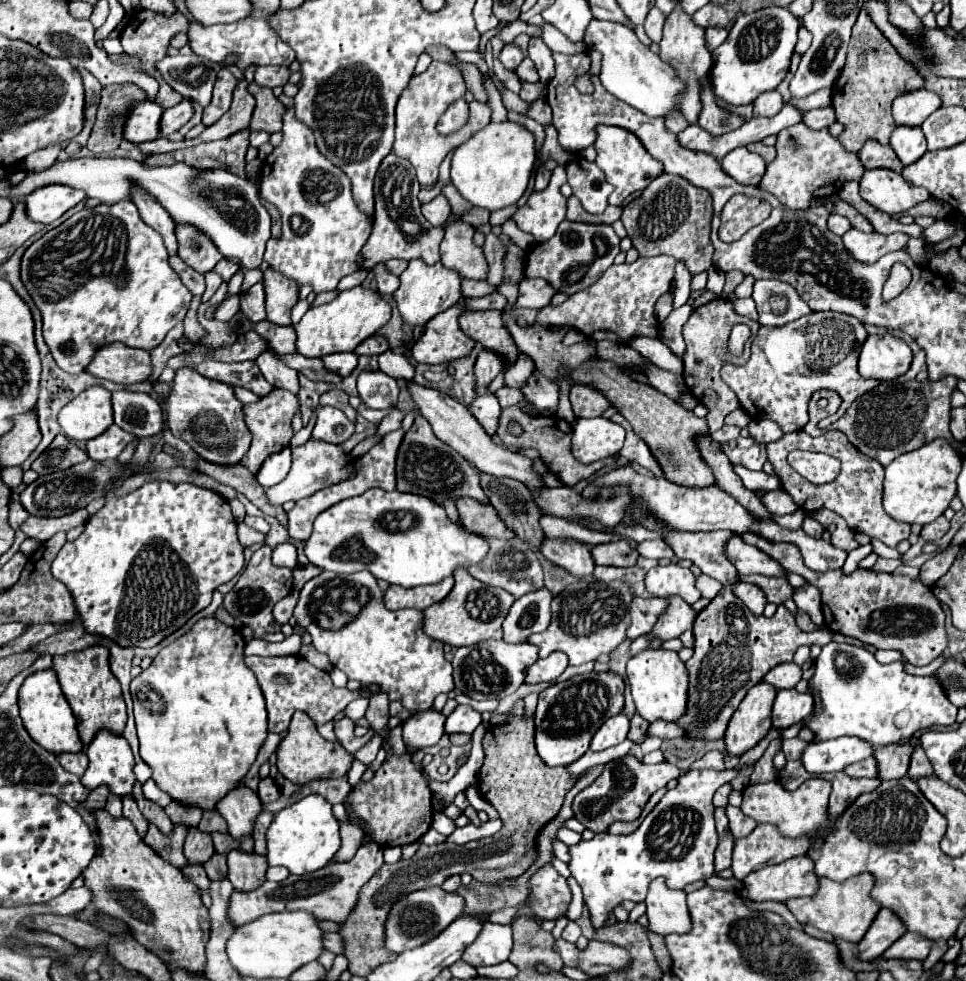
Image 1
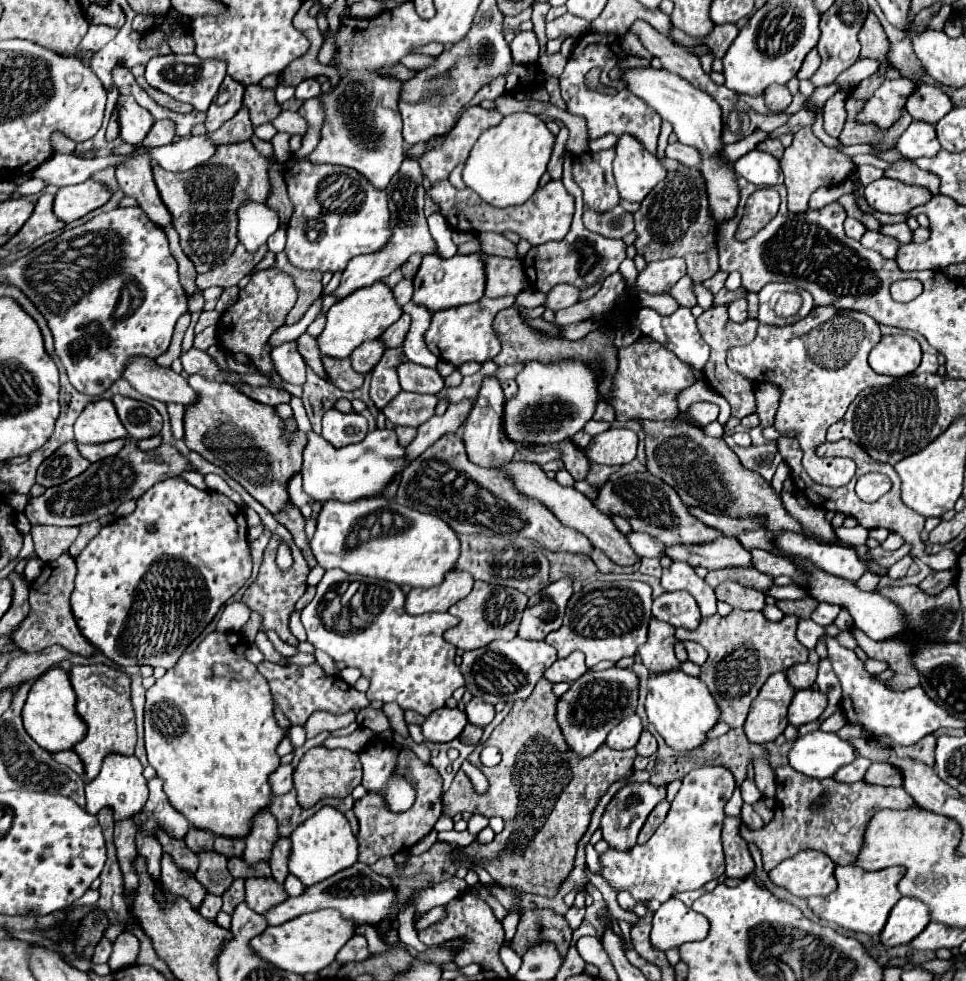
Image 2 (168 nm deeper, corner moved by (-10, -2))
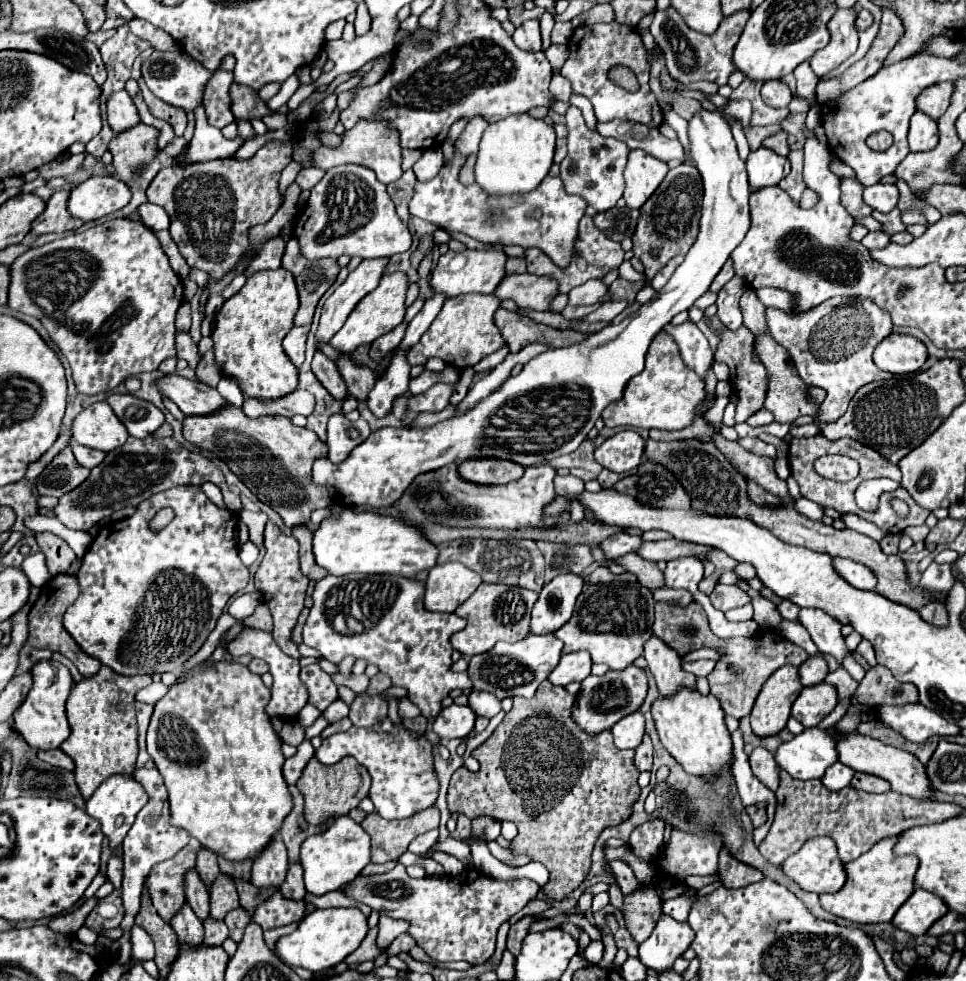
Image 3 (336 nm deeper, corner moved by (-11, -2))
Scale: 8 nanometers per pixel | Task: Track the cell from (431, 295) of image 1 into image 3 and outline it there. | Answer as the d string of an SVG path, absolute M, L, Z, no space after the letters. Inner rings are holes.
M466 249L462 253L448 251L446 255L442 255L438 259L436 267L432 269L430 285L432 285L434 293L442 293L448 299L466 295L466 293L492 293L506 273L504 263L506 263L506 253L502 249L488 249L488 251Z

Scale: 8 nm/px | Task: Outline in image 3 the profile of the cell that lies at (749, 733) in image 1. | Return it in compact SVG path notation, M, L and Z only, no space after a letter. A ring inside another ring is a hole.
M780 667L774 675L770 675L750 713L752 731L758 737L778 735L786 727L790 707L800 695L800 691L802 685L796 667Z

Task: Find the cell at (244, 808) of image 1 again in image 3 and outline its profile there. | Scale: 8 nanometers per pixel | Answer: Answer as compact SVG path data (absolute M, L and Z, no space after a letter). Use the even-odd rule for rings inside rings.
M278 835L262 849L252 865L252 883L256 887L278 887L284 881L284 871L288 869L286 845Z

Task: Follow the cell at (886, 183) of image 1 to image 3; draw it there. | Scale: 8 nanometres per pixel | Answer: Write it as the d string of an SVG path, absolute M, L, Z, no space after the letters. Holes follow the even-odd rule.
M876 183L864 189L864 201L872 209L882 211L882 213L890 213L898 205L898 199L900 199L898 187L890 183Z

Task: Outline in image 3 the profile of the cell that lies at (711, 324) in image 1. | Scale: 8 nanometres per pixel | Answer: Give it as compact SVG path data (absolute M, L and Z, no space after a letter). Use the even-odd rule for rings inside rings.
M708 317L708 327L714 329L720 337L716 353L714 353L714 361L726 363L730 367L730 385L734 389L734 393L738 395L738 405L736 405L736 423L744 423L750 415L754 415L756 411L762 409L764 403L764 389L768 385L768 377L766 377L766 369L762 363L752 359L752 343L754 343L754 333L748 327L738 327L736 331L724 327L724 323L720 323L720 319Z

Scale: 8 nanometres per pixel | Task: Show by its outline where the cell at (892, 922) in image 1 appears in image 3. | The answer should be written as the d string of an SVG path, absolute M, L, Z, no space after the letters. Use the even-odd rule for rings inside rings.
M916 889L898 909L892 919L892 925L894 929L906 931L910 935L924 935L928 927L938 921L946 911L948 907L942 899L924 889Z

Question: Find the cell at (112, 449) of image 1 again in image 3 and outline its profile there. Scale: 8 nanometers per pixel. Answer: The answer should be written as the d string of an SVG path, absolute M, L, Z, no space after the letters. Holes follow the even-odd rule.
M74 443L74 445L72 445L72 451L74 451L74 457L76 457L76 461L78 461L80 465L88 467L88 469L96 467L96 465L98 465L98 463L102 463L102 459L106 457L106 453L104 453L104 451L88 449L88 447L84 447L84 445L78 445L78 443Z

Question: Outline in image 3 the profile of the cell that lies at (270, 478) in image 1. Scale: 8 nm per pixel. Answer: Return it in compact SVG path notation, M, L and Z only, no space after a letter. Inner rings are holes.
M330 505L330 515L314 531L314 557L330 575L350 573L390 573L414 579L420 571L438 563L438 545L434 545L422 527L408 525L402 517L354 511L350 507Z

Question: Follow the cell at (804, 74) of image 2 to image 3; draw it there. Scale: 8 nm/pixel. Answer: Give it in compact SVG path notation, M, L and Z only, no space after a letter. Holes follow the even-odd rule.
M808 61L800 63L794 69L794 77L796 77L796 83L798 83L798 91L796 93L800 97L812 97L814 95L814 89L816 89L816 83L818 83L818 77L812 71L812 67L810 67Z

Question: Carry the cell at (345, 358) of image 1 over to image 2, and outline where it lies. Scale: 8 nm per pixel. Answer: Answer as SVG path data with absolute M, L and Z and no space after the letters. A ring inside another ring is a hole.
M375 339L371 343L361 343L353 353L351 353L351 361L357 373L369 373L373 371L373 367L379 363L381 355L385 353L385 343L381 339Z

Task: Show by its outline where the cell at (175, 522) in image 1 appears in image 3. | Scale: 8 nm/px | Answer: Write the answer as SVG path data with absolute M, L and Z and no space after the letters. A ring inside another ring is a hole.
M178 485L148 497L132 517L104 525L94 537L78 571L80 595L64 613L66 631L82 651L120 675L178 673L216 627L228 599L248 585L248 567L238 557L234 537L236 525L238 515L212 503L196 485ZM164 507L174 511L174 519L162 531L152 533L148 521Z

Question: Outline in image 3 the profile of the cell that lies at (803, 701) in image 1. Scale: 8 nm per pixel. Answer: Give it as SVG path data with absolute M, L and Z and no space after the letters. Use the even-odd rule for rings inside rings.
M828 683L804 687L792 705L792 717L804 727L818 725L838 703L836 689Z

